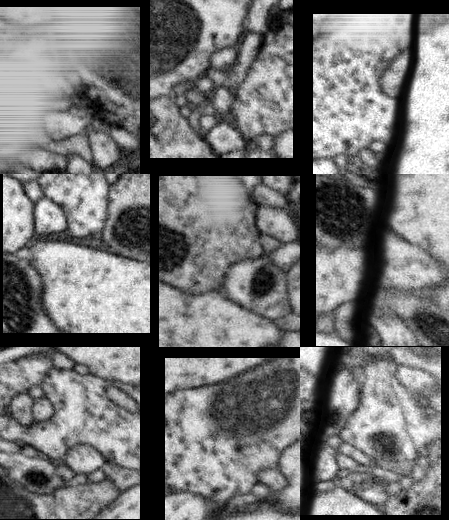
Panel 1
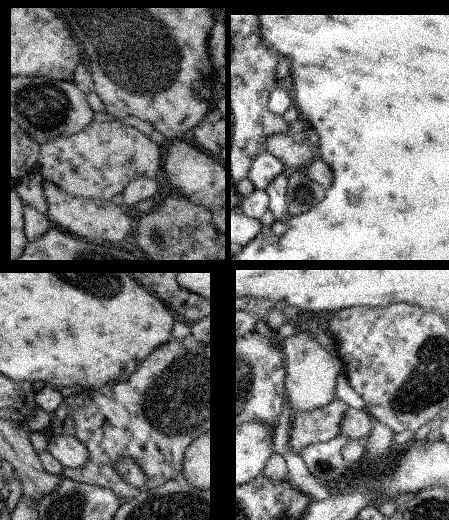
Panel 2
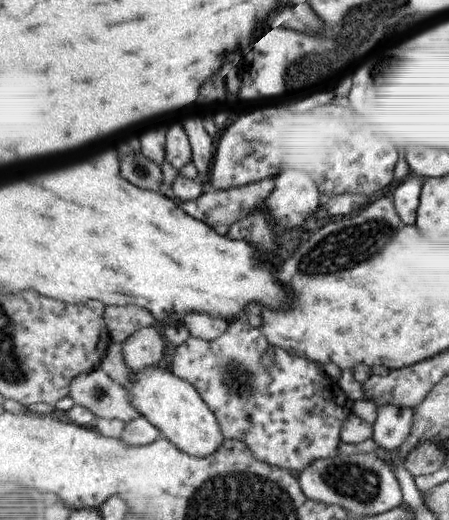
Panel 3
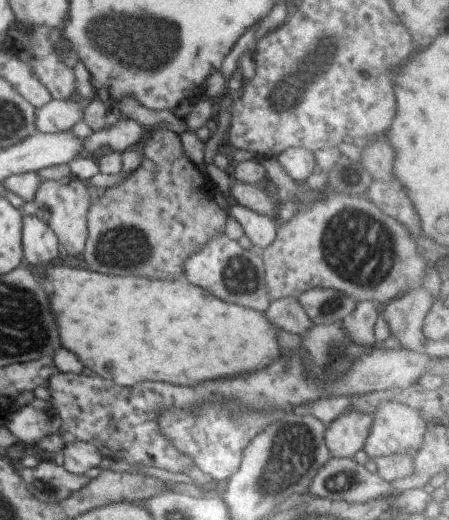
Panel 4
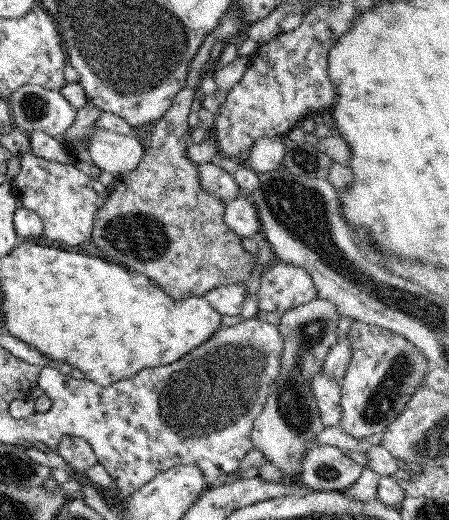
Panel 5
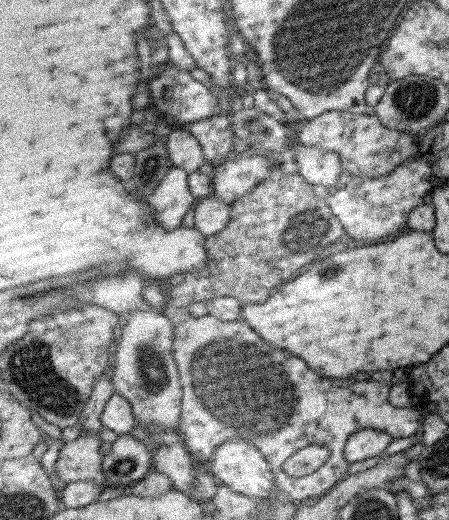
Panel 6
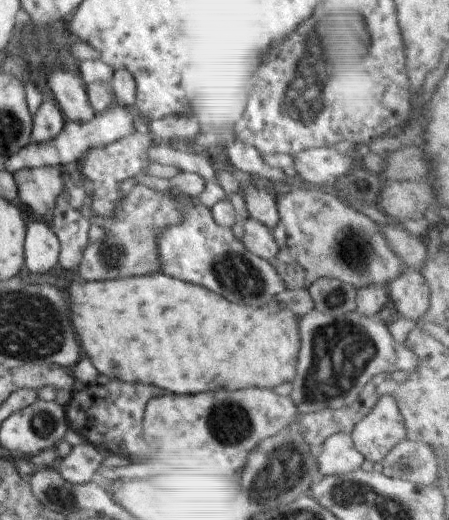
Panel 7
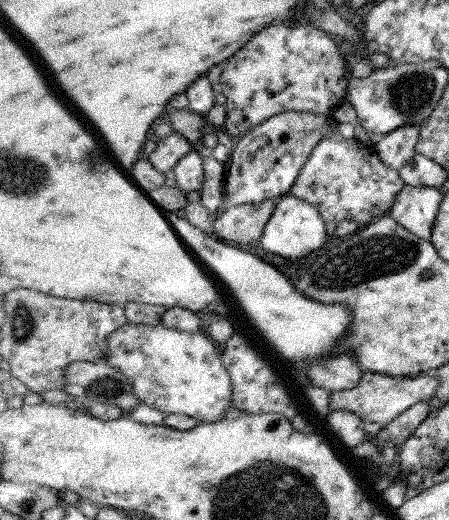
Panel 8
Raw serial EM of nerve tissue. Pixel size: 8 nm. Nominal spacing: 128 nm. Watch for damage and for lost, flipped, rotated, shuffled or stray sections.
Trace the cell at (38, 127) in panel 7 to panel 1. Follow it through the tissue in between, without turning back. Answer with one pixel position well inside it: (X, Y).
(58, 125)

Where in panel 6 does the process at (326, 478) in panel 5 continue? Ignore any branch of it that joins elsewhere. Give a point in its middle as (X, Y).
(130, 461)

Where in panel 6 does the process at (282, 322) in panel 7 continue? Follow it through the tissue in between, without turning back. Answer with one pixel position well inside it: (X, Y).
(386, 306)

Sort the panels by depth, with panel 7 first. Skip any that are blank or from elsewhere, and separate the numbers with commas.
7, 4, 1, 5, 6, 2, 3, 8

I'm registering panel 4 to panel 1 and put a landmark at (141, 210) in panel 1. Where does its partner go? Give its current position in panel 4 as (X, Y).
(124, 222)

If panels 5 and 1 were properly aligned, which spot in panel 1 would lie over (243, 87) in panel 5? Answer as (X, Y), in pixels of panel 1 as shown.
(255, 74)

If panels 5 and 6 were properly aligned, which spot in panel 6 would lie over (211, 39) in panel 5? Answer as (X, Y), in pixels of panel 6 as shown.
(237, 39)

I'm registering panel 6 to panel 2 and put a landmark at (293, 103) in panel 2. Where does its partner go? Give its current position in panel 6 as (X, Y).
(161, 88)

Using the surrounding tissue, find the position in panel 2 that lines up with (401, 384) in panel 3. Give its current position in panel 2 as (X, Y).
(18, 398)

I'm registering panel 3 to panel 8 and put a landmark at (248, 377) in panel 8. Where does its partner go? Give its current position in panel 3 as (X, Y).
(211, 394)

